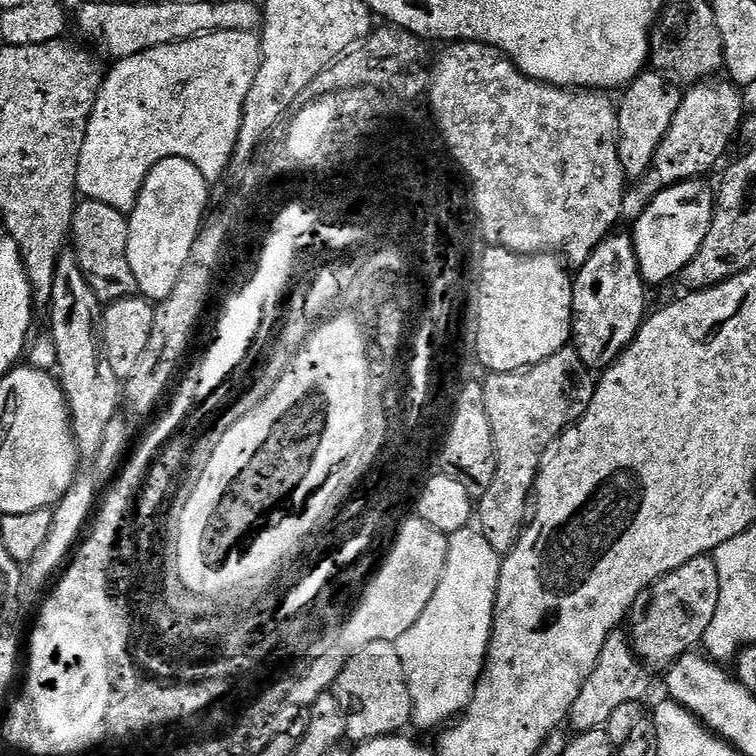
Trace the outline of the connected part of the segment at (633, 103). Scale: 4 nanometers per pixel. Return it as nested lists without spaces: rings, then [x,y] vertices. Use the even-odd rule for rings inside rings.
[[[651,70],[641,72],[631,84],[627,85],[623,93],[624,101],[621,99],[618,104],[620,156],[629,174],[643,174],[651,169],[656,151],[662,146],[680,109],[682,88],[679,86],[681,85],[665,75],[663,71],[660,72],[651,72]]]

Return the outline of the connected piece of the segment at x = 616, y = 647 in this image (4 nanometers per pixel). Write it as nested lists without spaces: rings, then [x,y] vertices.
[[[623,631],[612,633],[612,639],[604,647],[600,661],[590,674],[590,678],[582,686],[576,704],[570,713],[570,724],[576,727],[577,733],[603,729],[608,723],[608,717],[614,714],[618,706],[632,701],[643,701],[644,695],[652,688],[652,680],[648,677],[649,669],[645,667],[639,656],[636,655],[633,645],[624,641]]]

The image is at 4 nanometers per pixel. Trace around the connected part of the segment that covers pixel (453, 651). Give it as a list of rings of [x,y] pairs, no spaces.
[[[469,526],[450,536],[447,574],[406,637],[412,667],[410,676],[418,689],[412,709],[415,727],[439,729],[461,715],[462,708],[456,704],[472,703],[485,675],[492,646],[502,568],[501,553],[482,531]]]

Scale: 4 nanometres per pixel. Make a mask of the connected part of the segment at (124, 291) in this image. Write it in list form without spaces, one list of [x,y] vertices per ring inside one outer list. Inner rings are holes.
[[[85,199],[76,207],[73,231],[75,239],[88,240],[88,245],[82,250],[82,260],[78,264],[89,279],[96,279],[92,279],[90,285],[100,300],[115,302],[135,295],[138,290],[137,278],[128,260],[131,221],[125,211],[108,203]]]

